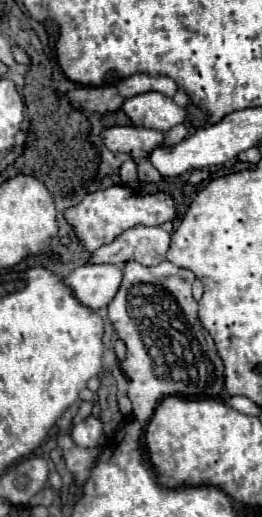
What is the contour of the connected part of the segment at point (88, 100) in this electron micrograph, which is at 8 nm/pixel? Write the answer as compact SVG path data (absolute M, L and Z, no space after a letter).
M99 85L99 87L77 87L75 91L67 93L69 99L73 99L75 105L87 111L95 113L109 113L123 107L125 99L119 95L119 91L113 85Z

